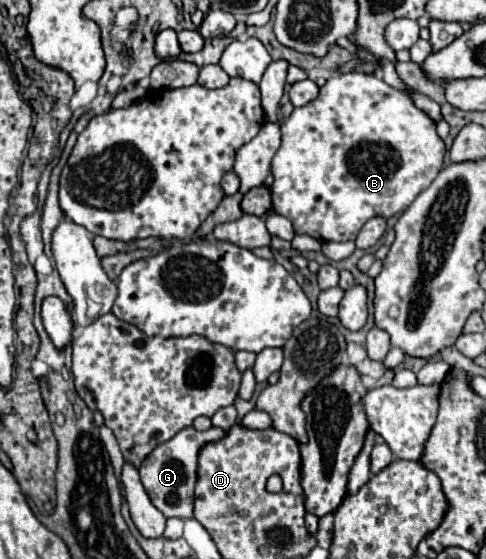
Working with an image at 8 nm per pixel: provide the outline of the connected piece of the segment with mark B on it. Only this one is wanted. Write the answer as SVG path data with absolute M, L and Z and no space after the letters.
M338 73L320 87L314 101L294 109L282 123L282 145L272 159L272 207L292 221L296 233L322 241L350 241L368 219L402 213L436 179L444 153L446 145L436 133L436 123L414 105L412 97L374 75Z

